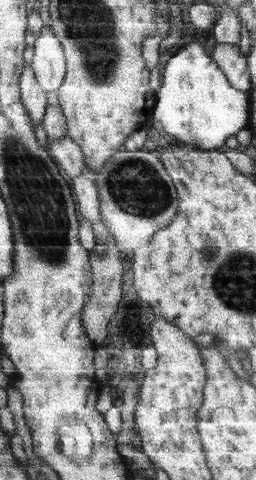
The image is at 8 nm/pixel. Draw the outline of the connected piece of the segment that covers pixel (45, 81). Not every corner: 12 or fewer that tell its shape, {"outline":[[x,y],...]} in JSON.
{"outline":[[45,26],[31,64],[45,92],[64,85],[67,58],[61,39]]}

